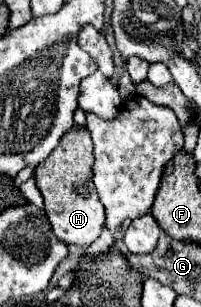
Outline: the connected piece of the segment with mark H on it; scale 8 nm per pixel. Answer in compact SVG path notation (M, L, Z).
M72 127L62 137L54 153L48 155L48 159L42 161L34 171L36 185L44 197L46 215L54 229L54 235L64 243L76 243L82 247L92 245L104 229L104 205L100 203L96 187L92 183L92 151L94 145L88 129Z

